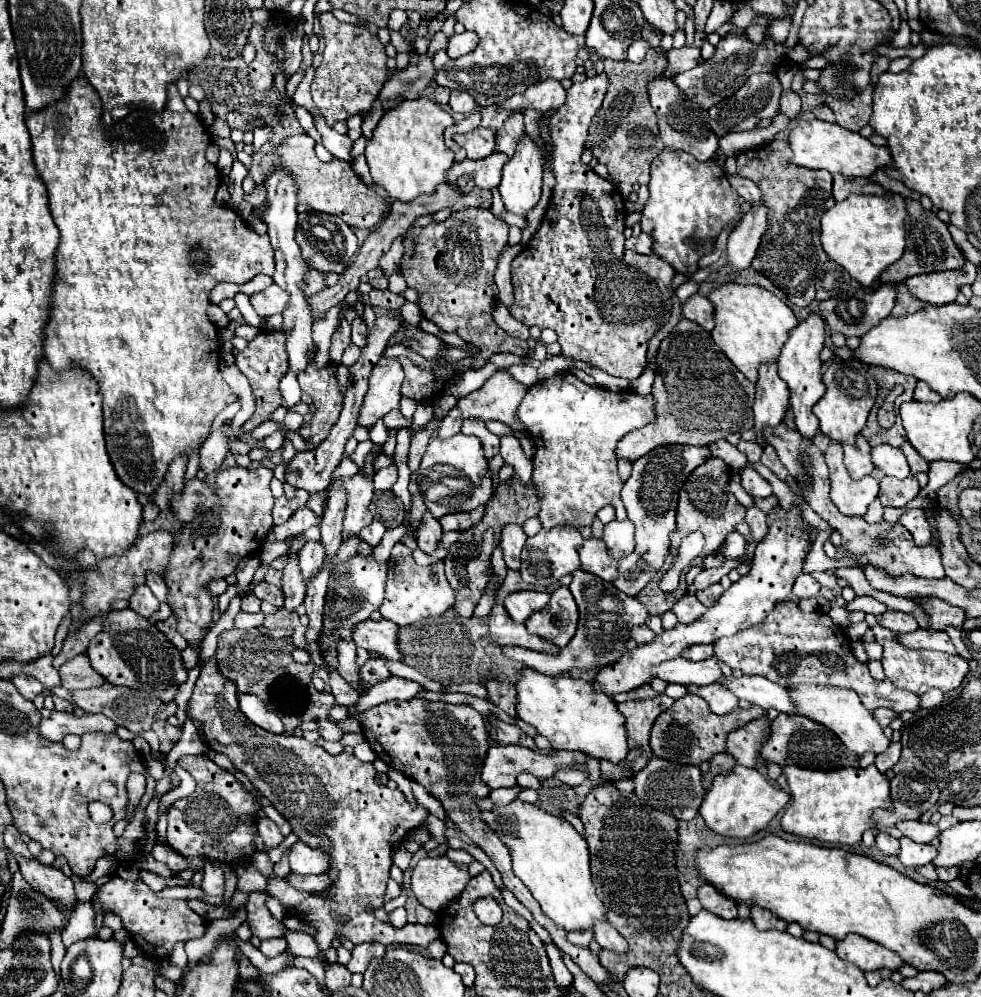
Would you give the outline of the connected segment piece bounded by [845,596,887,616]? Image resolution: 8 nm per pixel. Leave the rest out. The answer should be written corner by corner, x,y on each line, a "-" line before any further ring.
863,596
863,598
855,598
853,602
849,602
847,606
845,606
845,610
847,612
855,612
855,610
861,610
861,612
865,612
865,614
879,614
881,610
887,610
881,602
877,602
875,598
869,598
869,596

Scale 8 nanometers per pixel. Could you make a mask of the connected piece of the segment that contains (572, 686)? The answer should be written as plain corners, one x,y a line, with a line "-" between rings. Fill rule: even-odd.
523,670
517,678
517,716
545,736
555,750
583,752
597,760
611,760
613,764
625,760
629,752
625,716
621,716
609,696
595,692
585,680
571,676
549,678
535,670

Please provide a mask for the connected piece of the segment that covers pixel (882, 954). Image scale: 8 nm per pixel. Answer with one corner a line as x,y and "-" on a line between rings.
849,934
849,936
845,936
845,940
837,942
835,952
839,958
855,964
863,972
881,970
881,968
897,970
903,964
895,952
891,952
867,938
861,938
857,934

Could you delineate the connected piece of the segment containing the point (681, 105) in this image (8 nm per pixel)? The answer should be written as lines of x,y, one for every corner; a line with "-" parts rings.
663,74
657,78
651,78
647,88
649,88
651,106
659,120
659,130
661,130
661,138
665,146
671,150
689,152
699,162
715,158
719,150
719,138
715,136
713,130
709,130
709,112
703,108
697,108
697,104
693,104
693,100
689,100
689,96
685,96
685,92
677,88
673,78
667,78

